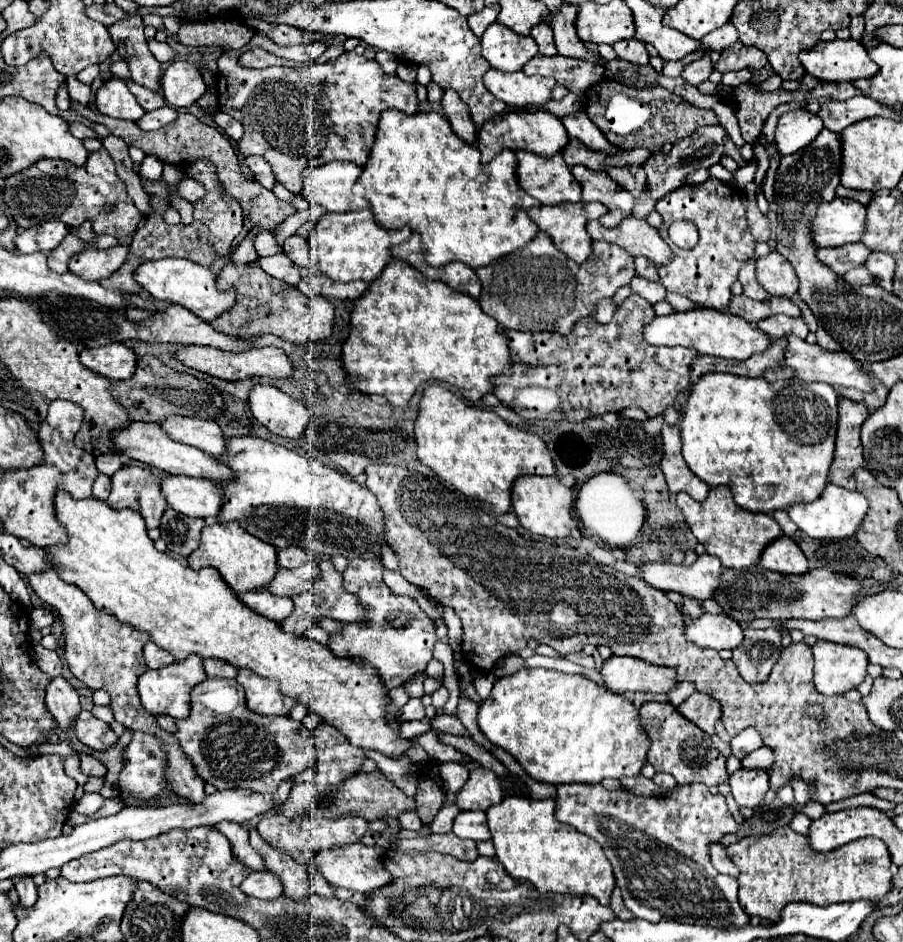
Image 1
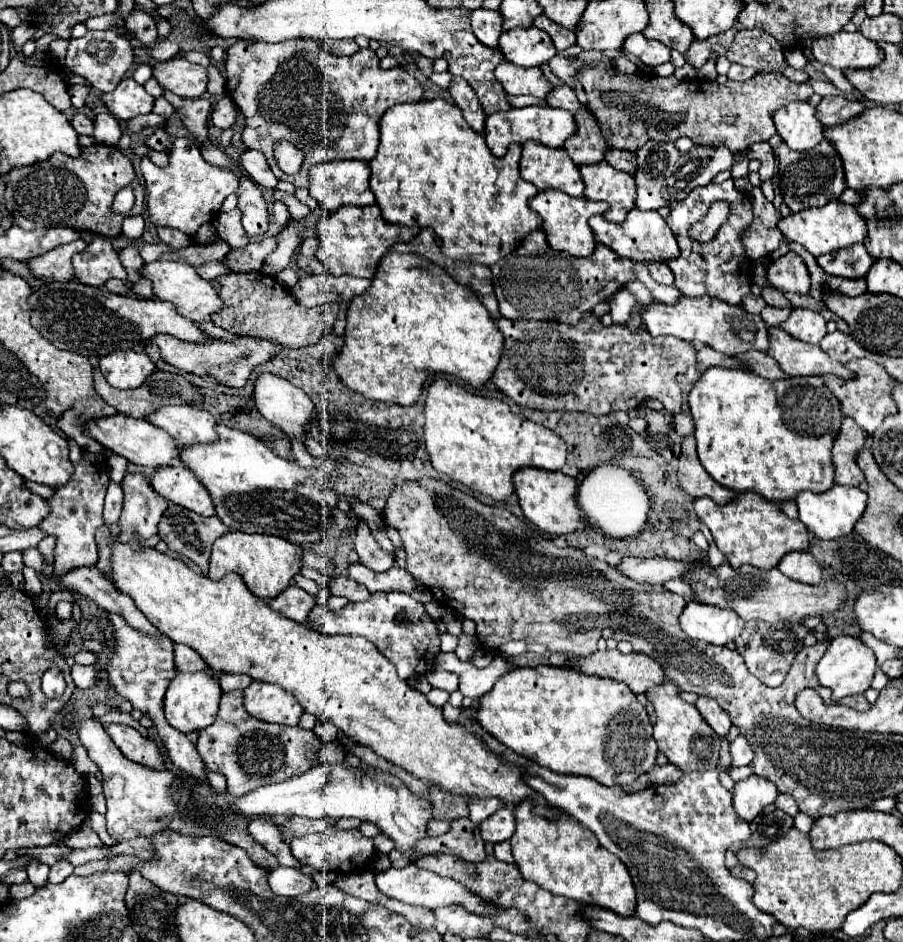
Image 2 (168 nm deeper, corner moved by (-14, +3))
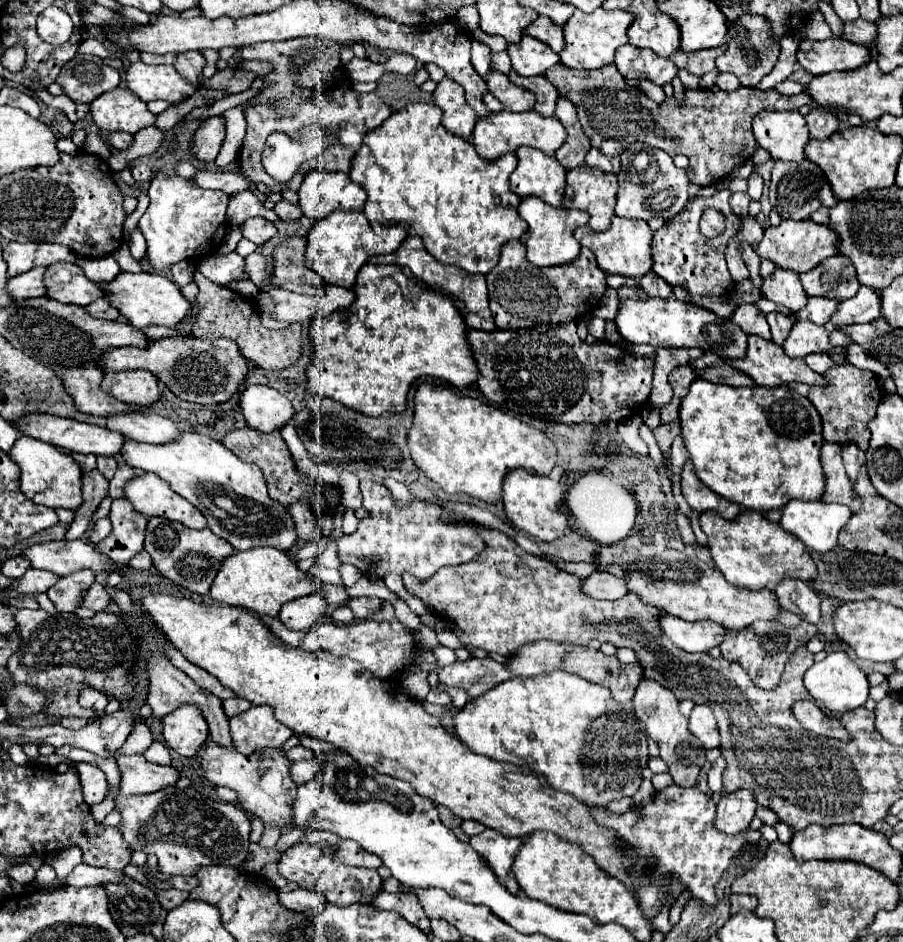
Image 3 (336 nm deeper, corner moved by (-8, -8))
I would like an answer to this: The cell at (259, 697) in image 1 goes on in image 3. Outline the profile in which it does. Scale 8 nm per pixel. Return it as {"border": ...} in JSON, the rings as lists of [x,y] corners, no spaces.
{"border":[[[252,705],[242,715],[230,719],[230,733],[236,751],[252,755],[262,749],[280,749],[294,733],[280,721],[276,721],[272,707]]]}

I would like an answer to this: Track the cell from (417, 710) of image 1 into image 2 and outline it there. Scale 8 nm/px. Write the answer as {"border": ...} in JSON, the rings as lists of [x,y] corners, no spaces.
{"border":[[[432,688],[428,694],[426,694],[426,698],[428,698],[428,702],[430,704],[434,704],[434,706],[438,706],[438,708],[442,708],[446,702],[448,702],[448,692],[444,692],[444,690],[436,690],[436,688]]]}

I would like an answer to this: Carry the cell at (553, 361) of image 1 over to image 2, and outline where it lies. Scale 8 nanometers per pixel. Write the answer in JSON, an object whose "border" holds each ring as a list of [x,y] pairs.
{"border":[[[592,312],[584,314],[576,326],[562,322],[510,322],[502,316],[494,316],[494,320],[504,334],[504,354],[492,376],[492,382],[516,404],[532,410],[568,410],[602,416],[618,410],[632,410],[644,400],[654,398],[660,400],[664,410],[674,416],[680,412],[682,390],[700,378],[696,370],[696,348],[690,342],[674,336],[654,338],[644,326],[634,332],[630,332],[626,324],[604,326]]]}

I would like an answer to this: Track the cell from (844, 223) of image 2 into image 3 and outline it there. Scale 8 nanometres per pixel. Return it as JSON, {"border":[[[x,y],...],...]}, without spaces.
{"border":[[[782,221],[778,227],[766,227],[764,237],[760,243],[754,243],[752,249],[760,259],[772,261],[780,269],[792,269],[796,273],[810,271],[818,263],[822,263],[826,257],[836,255],[836,233],[828,229],[828,225],[818,225],[812,221]]]}

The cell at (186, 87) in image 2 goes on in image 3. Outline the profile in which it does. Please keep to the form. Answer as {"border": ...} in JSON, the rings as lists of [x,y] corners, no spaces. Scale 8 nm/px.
{"border":[[[142,61],[128,67],[126,85],[146,103],[154,99],[176,103],[196,91],[180,77],[174,65],[146,65]]]}

